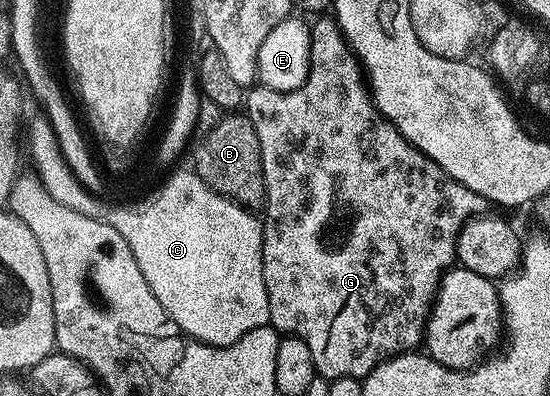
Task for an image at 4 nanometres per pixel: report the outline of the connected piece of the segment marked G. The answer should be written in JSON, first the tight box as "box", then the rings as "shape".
{"box":[243,16,487,380],"shape":[[[329,16],[318,17],[312,23],[309,32],[309,71],[305,83],[291,92],[264,88],[250,89],[246,93],[250,94],[245,98],[243,110],[248,114],[255,128],[255,136],[259,136],[259,148],[263,160],[265,204],[261,259],[263,260],[263,280],[267,288],[269,325],[278,334],[303,340],[303,344],[311,348],[311,360],[320,377],[330,380],[335,378],[363,380],[386,358],[392,358],[395,354],[416,351],[422,345],[425,337],[425,319],[433,305],[433,299],[437,296],[441,276],[454,265],[457,257],[457,237],[461,227],[469,219],[486,213],[487,203],[483,196],[471,192],[471,188],[459,184],[451,175],[445,174],[443,168],[439,168],[439,164],[432,162],[426,154],[419,153],[399,131],[393,129],[393,125],[377,109],[366,79],[359,69],[357,57],[349,49],[345,36],[341,33],[341,27],[332,17],[325,17]]]}

